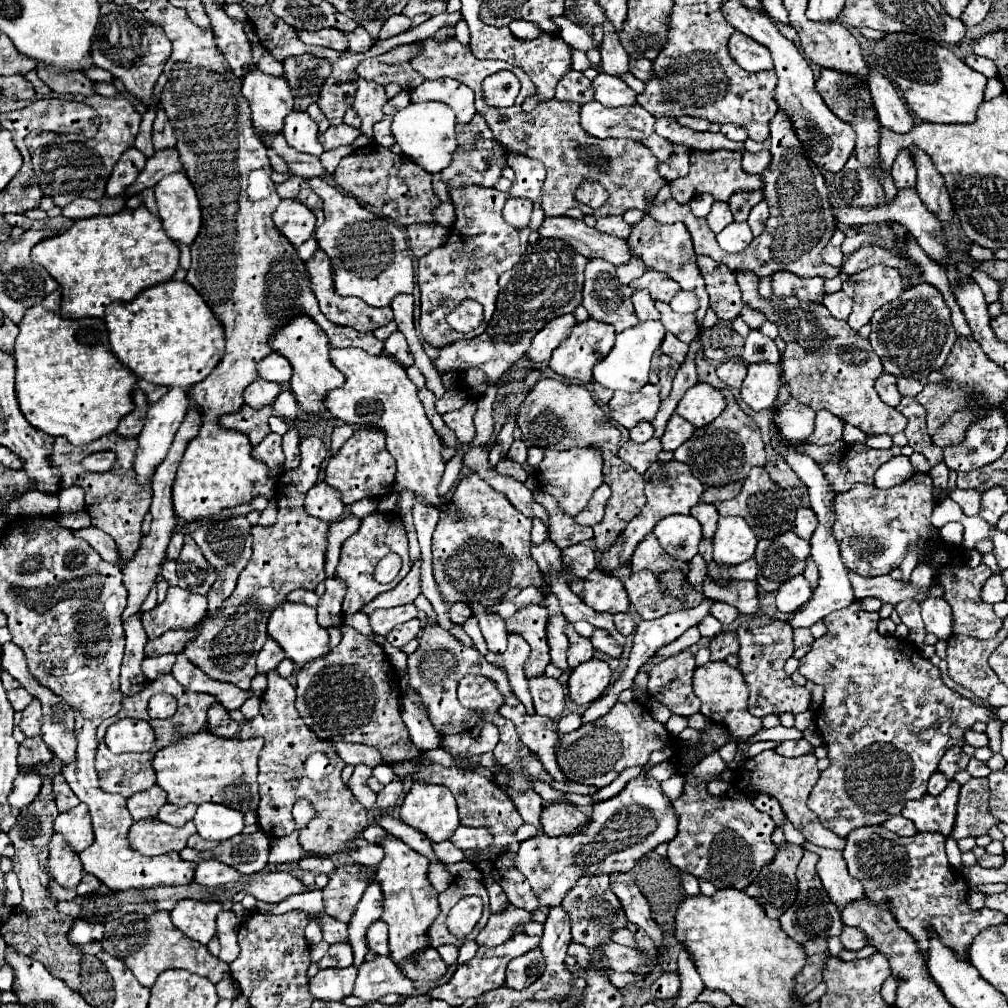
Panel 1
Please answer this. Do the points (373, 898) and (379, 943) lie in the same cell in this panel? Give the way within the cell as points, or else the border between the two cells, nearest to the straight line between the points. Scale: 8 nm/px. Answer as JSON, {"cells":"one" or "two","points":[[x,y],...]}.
{"cells":"two","points":[[368,947],[366,945],[366,931],[369,929],[369,926],[373,924],[373,922],[376,922],[377,920],[381,919]]}

